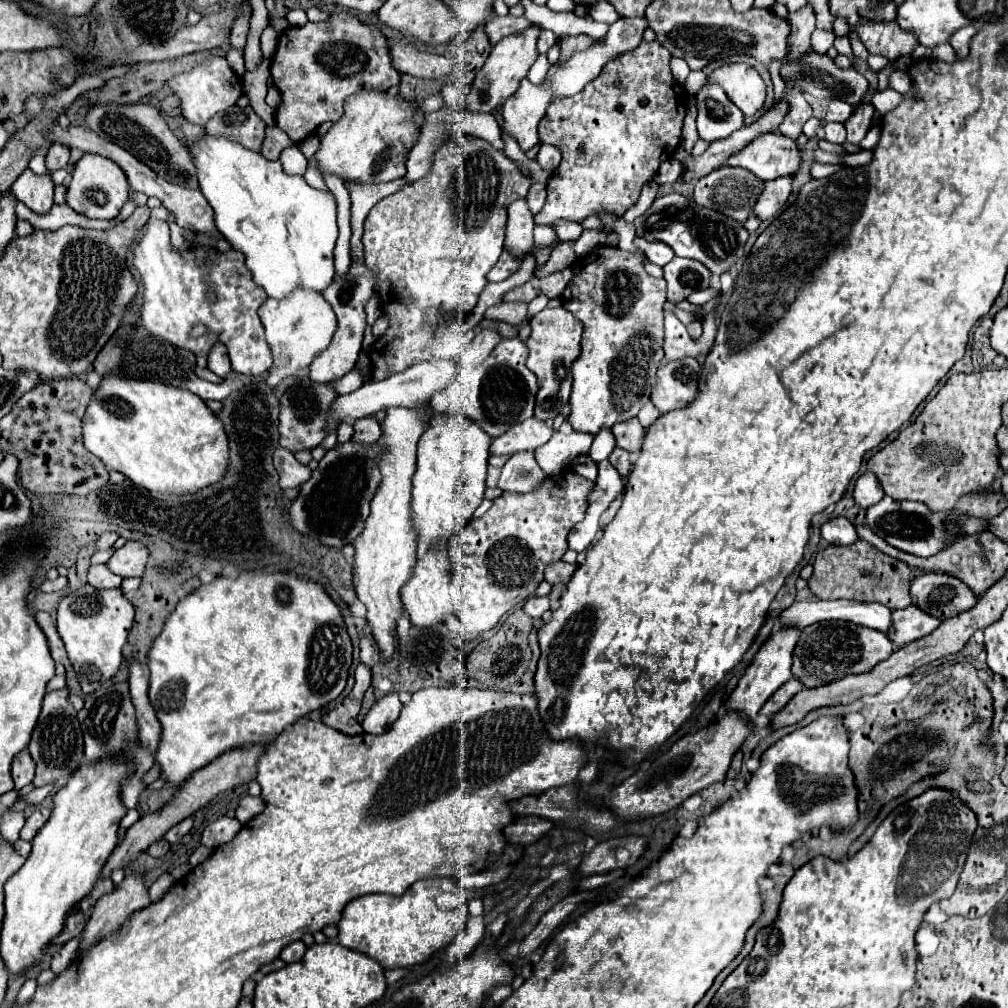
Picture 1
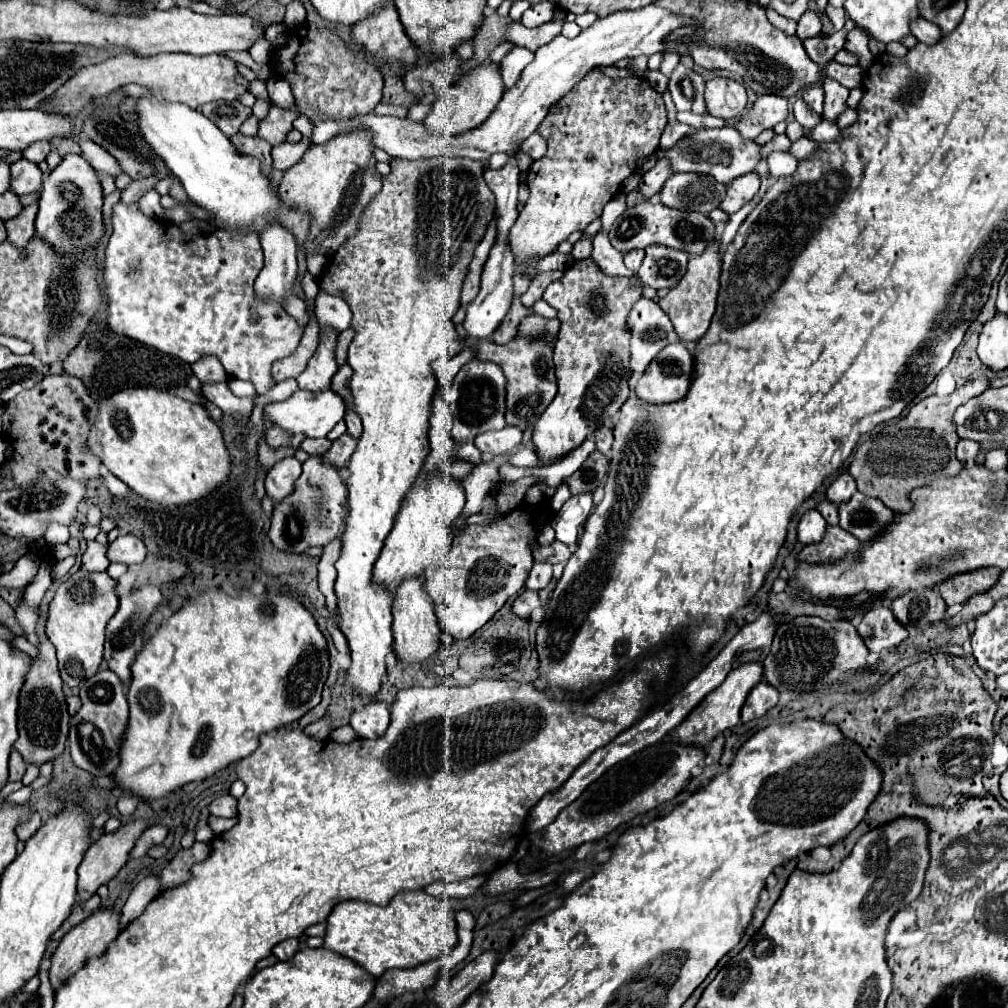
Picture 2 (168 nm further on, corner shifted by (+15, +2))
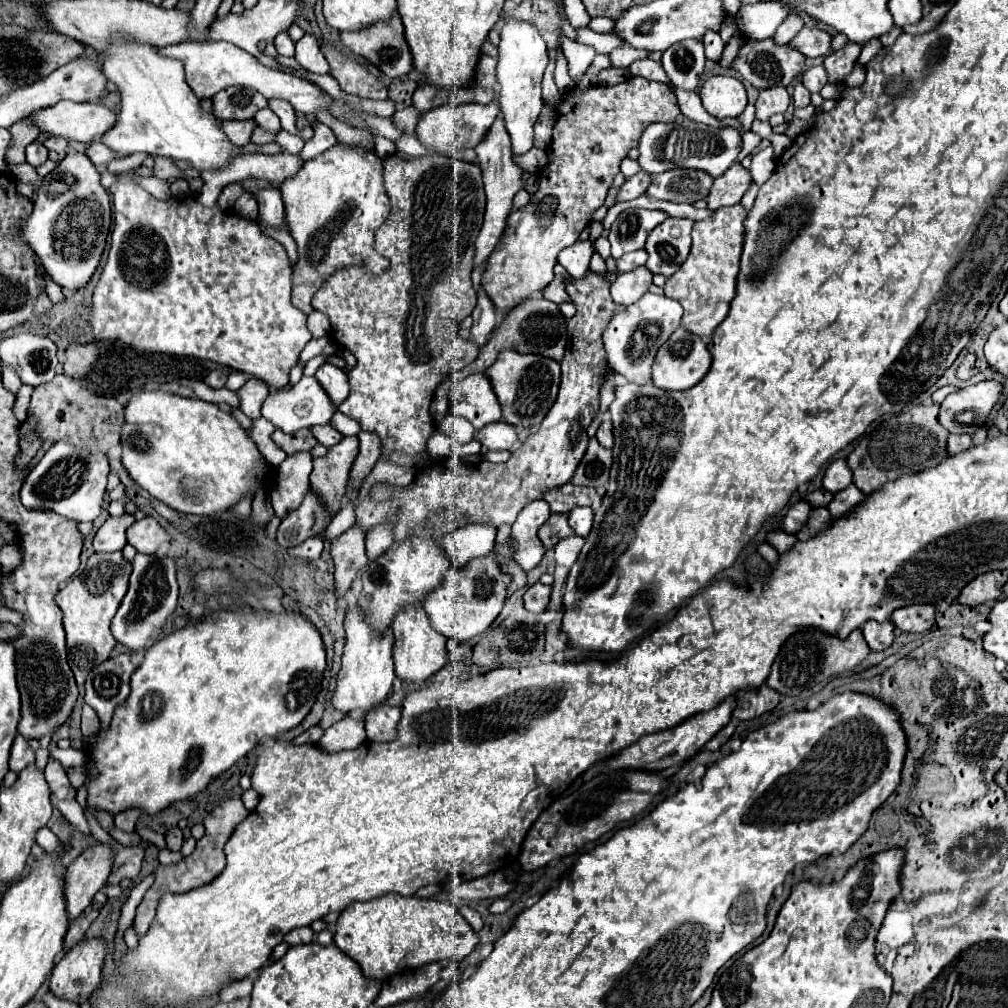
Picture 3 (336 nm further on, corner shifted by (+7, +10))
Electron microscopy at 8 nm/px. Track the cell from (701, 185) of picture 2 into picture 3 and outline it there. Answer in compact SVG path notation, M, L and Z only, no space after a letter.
M675 168L653 176L645 194L655 200L693 204L697 200L705 200L709 184L713 184L713 178L703 170Z

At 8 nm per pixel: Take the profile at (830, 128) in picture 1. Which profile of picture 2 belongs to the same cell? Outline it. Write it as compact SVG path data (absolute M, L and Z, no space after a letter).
M797 98L795 106L793 106L793 112L795 112L795 120L805 130L811 130L811 128L815 128L821 122L821 114L813 114L813 110L809 110L809 104L805 104L803 98Z

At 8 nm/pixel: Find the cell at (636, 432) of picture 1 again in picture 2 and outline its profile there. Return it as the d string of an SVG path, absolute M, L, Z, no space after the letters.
M601 426L595 432L595 444L597 444L597 450L607 454L611 450L611 446L613 446L613 430L609 426Z

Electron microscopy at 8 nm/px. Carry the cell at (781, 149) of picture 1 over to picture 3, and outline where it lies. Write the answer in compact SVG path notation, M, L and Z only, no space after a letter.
M677 118L669 124L649 124L639 140L639 166L647 174L661 174L673 168L693 168L705 170L707 174L721 176L733 162L741 150L741 136L735 128L711 128L705 124L697 124L687 118Z

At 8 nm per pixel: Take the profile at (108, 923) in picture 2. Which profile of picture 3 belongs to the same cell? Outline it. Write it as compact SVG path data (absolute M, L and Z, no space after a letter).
M99 938L83 940L55 964L49 990L63 1000L83 1004L101 982L105 942Z

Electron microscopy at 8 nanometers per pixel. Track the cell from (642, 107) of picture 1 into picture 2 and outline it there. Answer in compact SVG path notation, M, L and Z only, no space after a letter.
M599 68L585 74L585 78L569 94L565 94L565 98L561 98L561 102L549 108L549 114L537 128L537 134L547 140L549 148L541 160L533 162L533 174L527 174L531 196L523 206L517 222L513 224L513 230L509 232L509 244L515 258L551 254L555 252L555 246L567 240L571 232L585 230L587 224L597 220L603 212L603 206L619 194L623 180L635 172L637 160L659 150L659 138L665 126L667 110L663 96L645 78L613 80Z

